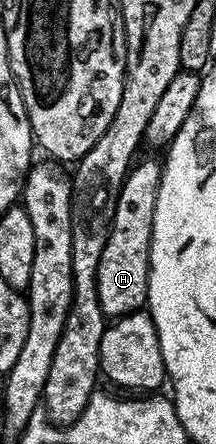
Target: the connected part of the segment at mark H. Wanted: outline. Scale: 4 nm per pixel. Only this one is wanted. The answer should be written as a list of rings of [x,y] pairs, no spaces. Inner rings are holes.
[[[153,159],[134,162],[129,168],[115,205],[111,237],[99,260],[99,305],[110,320],[140,311],[149,302],[149,250],[153,240],[155,201],[159,197],[162,164]]]

